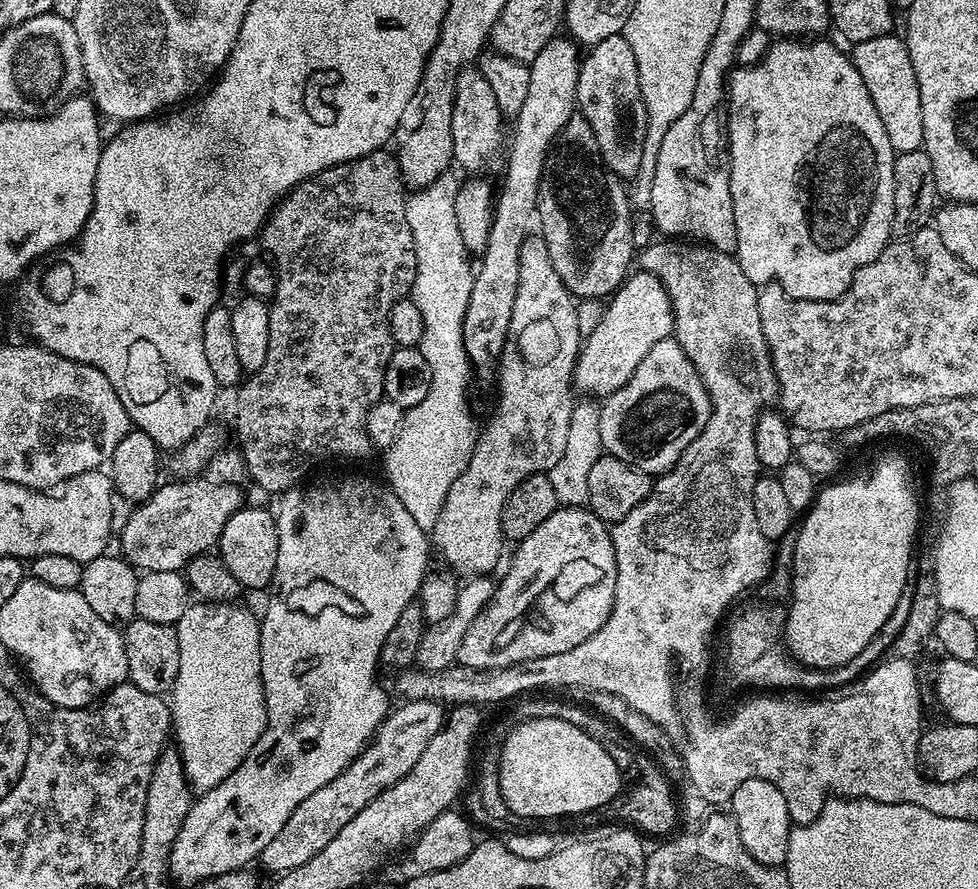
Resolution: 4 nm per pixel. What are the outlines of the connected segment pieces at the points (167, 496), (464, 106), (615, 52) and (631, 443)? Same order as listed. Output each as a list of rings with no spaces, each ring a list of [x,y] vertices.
[[[176,478],[173,479],[173,484],[161,483],[159,487],[157,487],[156,491],[153,492],[150,499],[144,500],[142,503],[135,505],[135,507],[131,509],[133,512],[129,514],[128,521],[125,522],[124,529],[122,529],[120,532],[121,550],[119,549],[119,551],[122,553],[123,559],[127,560],[133,568],[137,570],[143,570],[144,572],[157,572],[158,570],[166,570],[167,572],[180,572],[186,568],[190,560],[194,559],[198,555],[211,553],[213,549],[219,545],[220,535],[226,526],[226,522],[242,506],[242,500],[240,500],[240,488],[238,486],[239,483],[219,482],[220,484],[215,484],[215,482],[212,480],[200,479],[204,478]]]
[[[476,66],[465,67],[456,78],[456,97],[454,98],[454,114],[452,115],[452,154],[457,165],[468,171],[468,174],[480,174],[496,160],[500,147],[505,147],[506,132],[500,129],[502,117],[498,98],[494,98],[494,90],[490,90],[490,82],[486,82],[483,71]]]
[[[624,35],[611,36],[587,49],[580,62],[576,103],[586,122],[590,122],[594,138],[598,138],[604,165],[621,178],[636,176],[646,140],[648,108],[638,82],[638,62],[634,62],[634,50],[630,50]]]
[[[669,338],[650,346],[650,354],[646,354],[646,358],[638,362],[638,370],[630,374],[626,386],[603,397],[598,430],[602,430],[602,446],[607,455],[616,456],[643,472],[663,474],[676,465],[678,458],[682,458],[686,446],[690,446],[690,442],[694,442],[694,438],[702,434],[711,413],[712,403],[698,370],[694,370],[694,362],[686,358],[677,340]]]

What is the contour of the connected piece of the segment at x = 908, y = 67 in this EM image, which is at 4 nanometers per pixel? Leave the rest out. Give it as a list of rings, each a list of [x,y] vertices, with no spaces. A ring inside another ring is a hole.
[[[896,34],[866,38],[866,42],[851,45],[850,55],[858,74],[862,74],[862,82],[866,82],[866,90],[870,90],[870,98],[874,98],[874,106],[882,118],[882,126],[886,129],[886,138],[890,138],[893,152],[899,154],[923,148],[922,94],[918,94],[914,62],[910,62],[908,47],[903,39]]]

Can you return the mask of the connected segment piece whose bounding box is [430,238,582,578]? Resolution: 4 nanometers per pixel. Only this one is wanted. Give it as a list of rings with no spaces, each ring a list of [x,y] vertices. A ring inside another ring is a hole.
[[[529,238],[522,242],[518,262],[518,295],[514,297],[514,314],[510,314],[510,330],[504,353],[498,365],[498,385],[500,401],[482,431],[477,435],[476,445],[468,466],[454,478],[446,502],[442,502],[442,514],[430,530],[430,540],[440,551],[443,562],[457,577],[484,578],[496,568],[506,541],[502,530],[502,510],[514,494],[514,490],[526,478],[548,473],[558,466],[558,458],[566,450],[566,434],[570,431],[570,414],[574,403],[572,375],[576,369],[576,359],[580,357],[582,332],[580,336],[580,316],[576,313],[577,301],[558,278],[554,262],[550,262],[550,250],[542,238]]]

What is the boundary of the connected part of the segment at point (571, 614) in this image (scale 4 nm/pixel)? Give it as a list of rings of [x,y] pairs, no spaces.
[[[557,507],[556,512],[550,514],[550,518],[546,518],[546,522],[542,522],[542,526],[538,526],[538,530],[534,530],[534,534],[530,534],[526,539],[519,541],[515,548],[516,553],[512,556],[512,565],[509,566],[504,581],[495,587],[487,608],[478,614],[478,618],[474,618],[474,622],[466,632],[466,638],[462,638],[462,646],[458,650],[456,658],[465,668],[478,672],[490,672],[493,668],[525,664],[528,660],[537,660],[550,654],[566,654],[566,650],[574,650],[574,646],[582,646],[582,642],[586,642],[586,638],[598,634],[598,630],[602,630],[606,618],[610,618],[610,610],[614,602],[614,586],[616,585],[616,559],[614,558],[612,533],[609,525],[599,520],[587,507]]]

